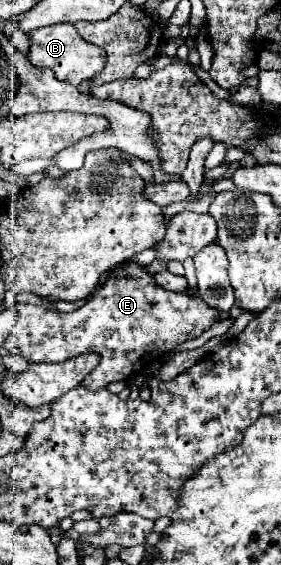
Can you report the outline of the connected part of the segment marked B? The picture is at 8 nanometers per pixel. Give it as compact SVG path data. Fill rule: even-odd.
M68 23L42 27L34 33L30 33L30 43L32 43L30 53L28 53L30 63L42 71L44 69L54 71L58 75L58 81L80 85L84 81L94 79L96 73L100 73L106 65L106 51L86 43L80 35L76 35L74 25L68 25Z

